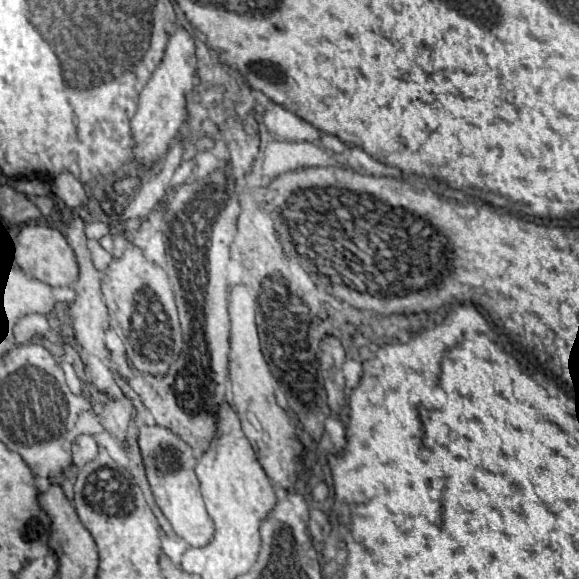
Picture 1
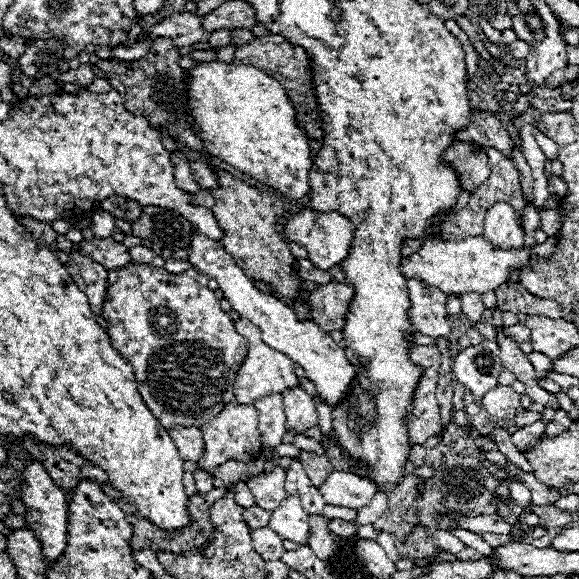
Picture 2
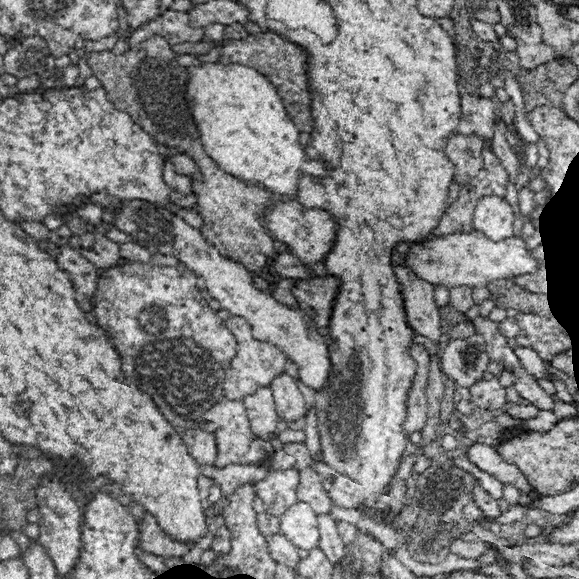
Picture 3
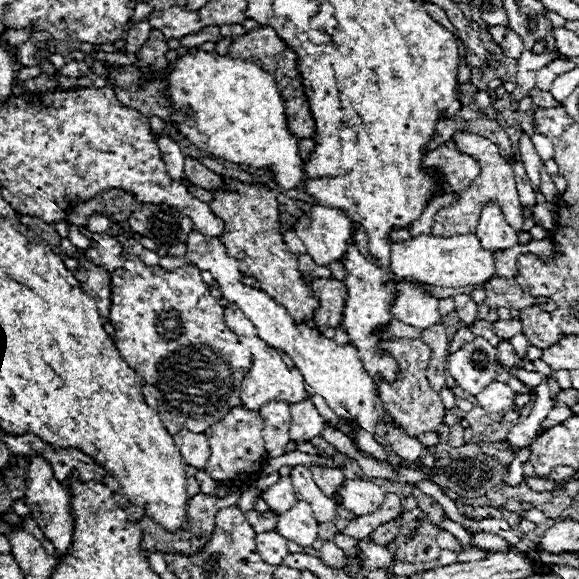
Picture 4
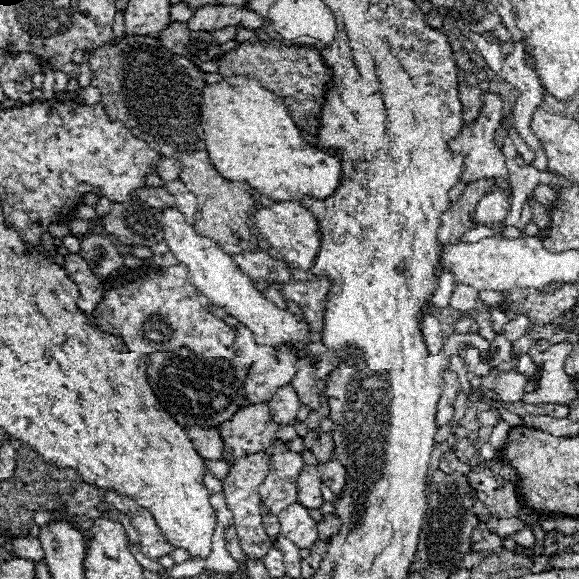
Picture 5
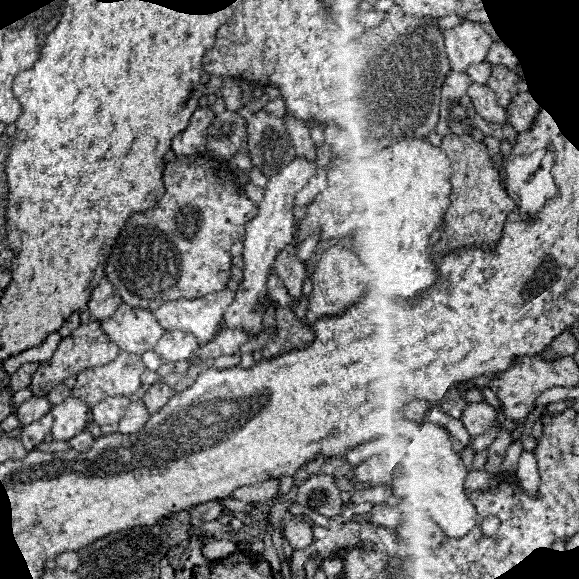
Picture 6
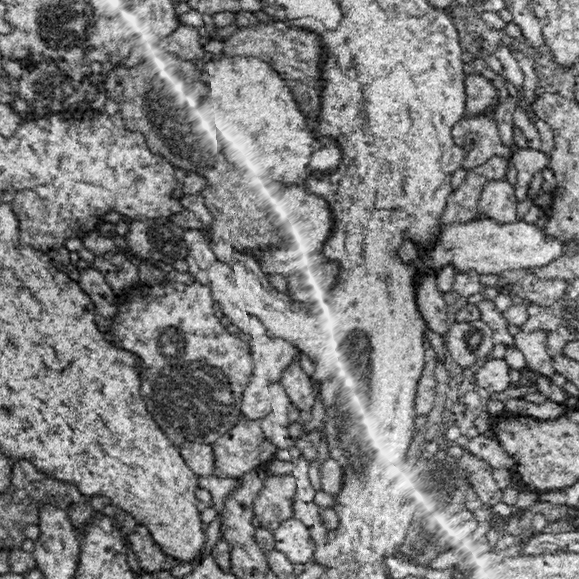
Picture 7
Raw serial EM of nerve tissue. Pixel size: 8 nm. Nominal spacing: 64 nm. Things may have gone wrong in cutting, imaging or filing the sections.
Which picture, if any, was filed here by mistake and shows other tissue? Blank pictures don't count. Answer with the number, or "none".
1

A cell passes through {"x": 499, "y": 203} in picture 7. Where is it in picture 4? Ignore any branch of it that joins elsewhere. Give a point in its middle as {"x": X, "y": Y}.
{"x": 494, "y": 234}

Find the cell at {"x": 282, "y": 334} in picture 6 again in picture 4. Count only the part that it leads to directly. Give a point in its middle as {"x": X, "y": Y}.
{"x": 333, "y": 294}

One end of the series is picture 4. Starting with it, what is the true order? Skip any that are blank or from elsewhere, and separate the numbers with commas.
4, 2, 3, 7, 5, 6

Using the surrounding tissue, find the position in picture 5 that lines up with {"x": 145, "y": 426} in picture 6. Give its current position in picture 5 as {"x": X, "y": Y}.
{"x": 341, "y": 465}

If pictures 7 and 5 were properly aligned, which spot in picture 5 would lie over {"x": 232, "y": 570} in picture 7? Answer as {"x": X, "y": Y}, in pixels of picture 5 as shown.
{"x": 237, "y": 553}

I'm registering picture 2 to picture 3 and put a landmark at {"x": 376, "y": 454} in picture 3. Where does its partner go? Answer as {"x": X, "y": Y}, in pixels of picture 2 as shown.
{"x": 387, "y": 458}

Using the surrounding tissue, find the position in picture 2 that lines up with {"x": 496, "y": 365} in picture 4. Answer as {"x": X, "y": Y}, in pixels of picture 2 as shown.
{"x": 503, "y": 370}

